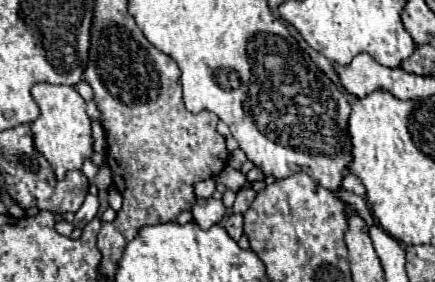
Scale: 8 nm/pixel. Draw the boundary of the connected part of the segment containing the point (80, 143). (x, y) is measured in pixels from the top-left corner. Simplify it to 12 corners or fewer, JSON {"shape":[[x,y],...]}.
{"shape":[[35,84],[35,146],[61,180],[93,154],[73,86]]}

